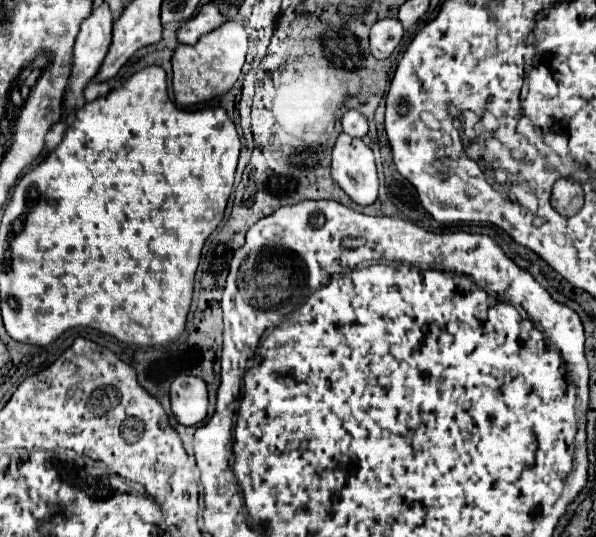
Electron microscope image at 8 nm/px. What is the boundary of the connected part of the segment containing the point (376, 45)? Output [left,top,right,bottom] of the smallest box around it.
[371,18,403,60]

